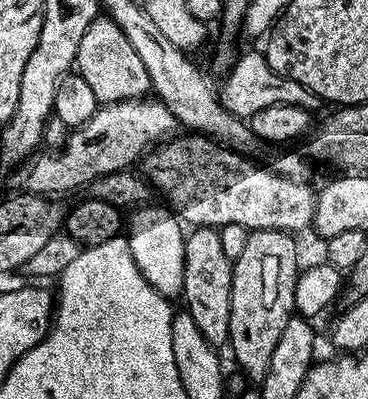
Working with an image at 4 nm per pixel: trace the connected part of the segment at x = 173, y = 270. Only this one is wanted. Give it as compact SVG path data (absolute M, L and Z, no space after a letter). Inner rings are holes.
M145 205L133 210L132 224L127 224L126 238L130 245L130 253L134 257L134 265L158 289L158 293L169 297L179 296L184 289L184 237L185 228L181 220L167 206L152 207Z

